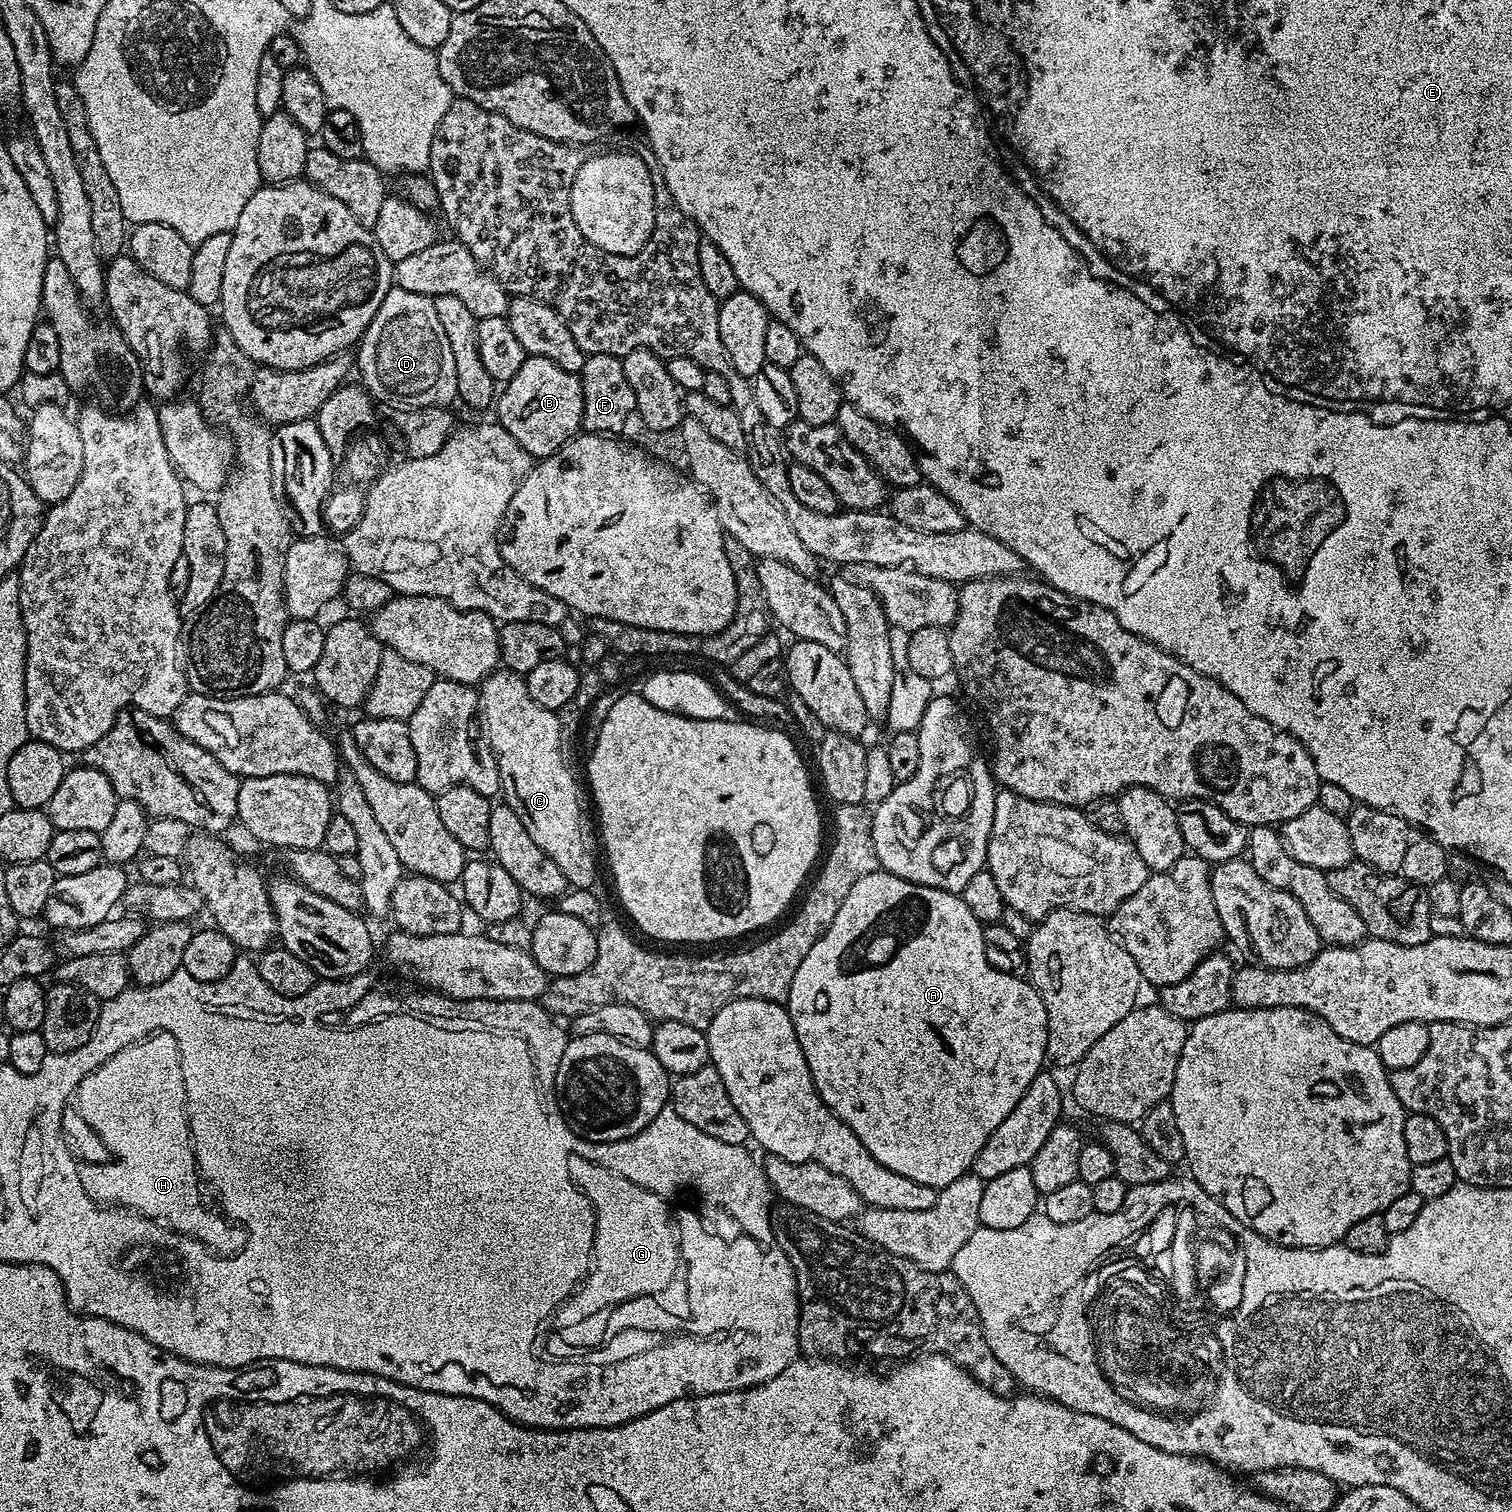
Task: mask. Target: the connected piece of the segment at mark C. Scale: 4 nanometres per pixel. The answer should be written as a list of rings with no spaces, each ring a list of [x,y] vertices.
[[[497,670],[490,673],[484,680],[481,680],[478,685],[478,719],[483,739],[490,746],[490,750],[496,756],[496,761],[498,762],[503,803],[508,804],[510,810],[514,810],[514,814],[518,814],[518,818],[522,818],[522,826],[526,826],[530,838],[534,838],[534,843],[540,849],[546,850],[546,858],[554,858],[554,862],[558,865],[558,870],[562,870],[562,874],[566,874],[566,882],[572,888],[591,889],[593,887],[592,883],[596,880],[596,860],[588,853],[588,848],[584,845],[584,832],[580,829],[580,796],[576,793],[575,778],[568,773],[568,768],[570,768],[569,761],[564,760],[560,753],[560,727],[558,726],[556,713],[546,710],[546,706],[538,706],[538,702],[534,702],[534,698],[530,698],[528,681],[521,673]]]

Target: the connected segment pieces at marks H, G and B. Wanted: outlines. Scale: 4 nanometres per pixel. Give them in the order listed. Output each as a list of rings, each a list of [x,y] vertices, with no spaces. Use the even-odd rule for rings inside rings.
[[[155,1032],[145,1040],[124,1047],[113,1058],[107,1059],[82,1080],[73,1093],[77,1107],[87,1117],[95,1130],[107,1144],[119,1153],[119,1163],[105,1167],[85,1164],[83,1172],[84,1187],[91,1197],[102,1200],[116,1200],[131,1205],[136,1210],[149,1212],[149,1216],[165,1218],[208,1244],[216,1244],[216,1248],[224,1248],[224,1252],[232,1252],[232,1248],[240,1248],[240,1232],[232,1232],[232,1228],[224,1228],[224,1220],[212,1220],[208,1212],[203,1212],[196,1194],[196,1181],[192,1171],[192,1156],[188,1150],[188,1137],[185,1132],[183,1104],[181,1101],[182,1062],[178,1050],[178,1042],[168,1032]]]
[[[569,1156],[566,1170],[570,1174],[570,1182],[574,1182],[577,1190],[592,1203],[596,1233],[587,1276],[550,1317],[559,1324],[580,1320],[608,1301],[631,1295],[639,1301],[652,1289],[660,1288],[671,1275],[676,1256],[673,1241],[677,1237],[674,1216],[670,1210],[668,1213],[669,1201],[665,1197],[581,1156]]]
[[[525,355],[518,374],[499,389],[495,412],[495,419],[529,456],[549,456],[581,431],[582,382],[577,373],[562,370],[550,358]]]

